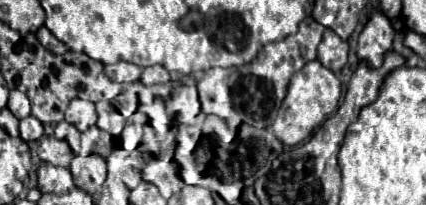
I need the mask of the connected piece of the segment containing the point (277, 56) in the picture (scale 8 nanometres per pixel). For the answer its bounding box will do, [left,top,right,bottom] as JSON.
[197,17,325,132]

